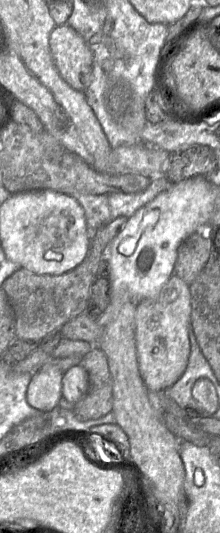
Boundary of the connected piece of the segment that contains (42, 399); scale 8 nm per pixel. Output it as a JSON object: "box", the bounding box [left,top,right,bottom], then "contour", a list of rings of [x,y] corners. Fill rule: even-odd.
{"box":[27,363,63,411],"contour":[[[45,363],[33,373],[27,389],[27,402],[33,408],[50,411],[59,406],[63,372],[55,363]]]}

